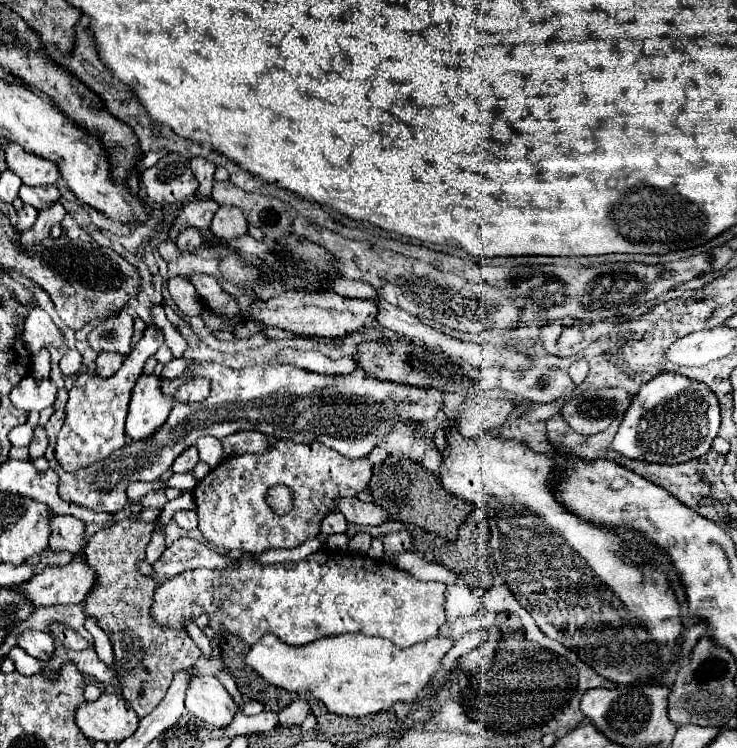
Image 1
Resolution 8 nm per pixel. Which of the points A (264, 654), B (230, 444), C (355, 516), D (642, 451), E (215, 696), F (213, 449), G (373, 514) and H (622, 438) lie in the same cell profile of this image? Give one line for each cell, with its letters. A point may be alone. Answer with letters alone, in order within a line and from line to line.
A
B
C G
D H
E
F

